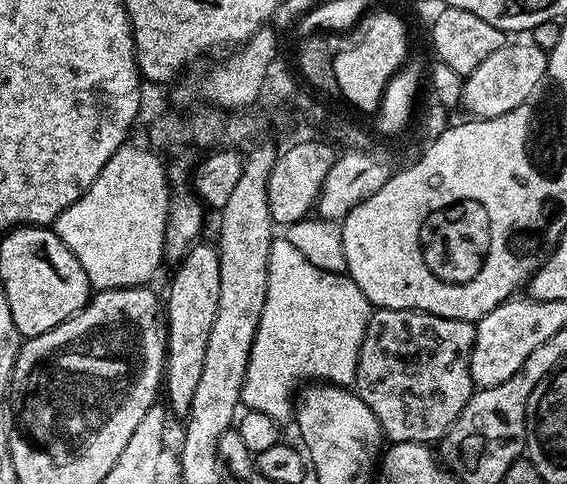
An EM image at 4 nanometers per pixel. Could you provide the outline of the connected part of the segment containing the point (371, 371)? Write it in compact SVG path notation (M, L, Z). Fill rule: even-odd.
M375 308L368 319L360 347L353 388L368 411L376 415L383 434L391 442L438 443L457 421L476 388L470 374L470 348L475 322L422 313L419 309Z

